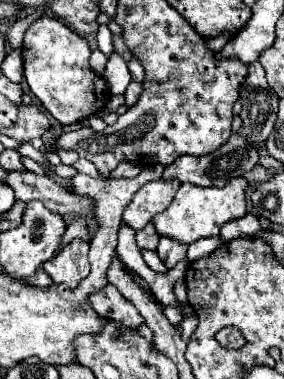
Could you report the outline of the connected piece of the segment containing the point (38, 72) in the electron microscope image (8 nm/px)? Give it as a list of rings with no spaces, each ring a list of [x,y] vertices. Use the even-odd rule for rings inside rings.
[[[52,16],[38,18],[28,32],[24,34],[24,78],[32,90],[32,94],[44,104],[44,108],[60,122],[60,124],[76,124],[98,110],[102,110],[110,98],[106,82],[96,76],[88,64],[90,48],[84,38],[64,26],[60,20]],[[98,82],[98,98],[96,86]]]

